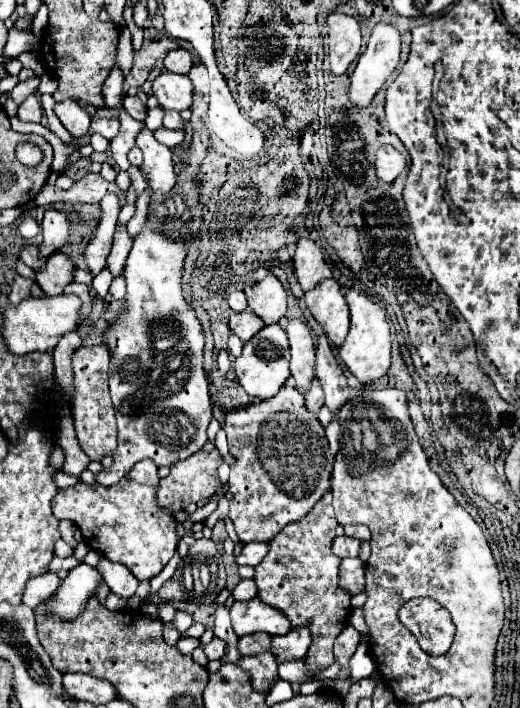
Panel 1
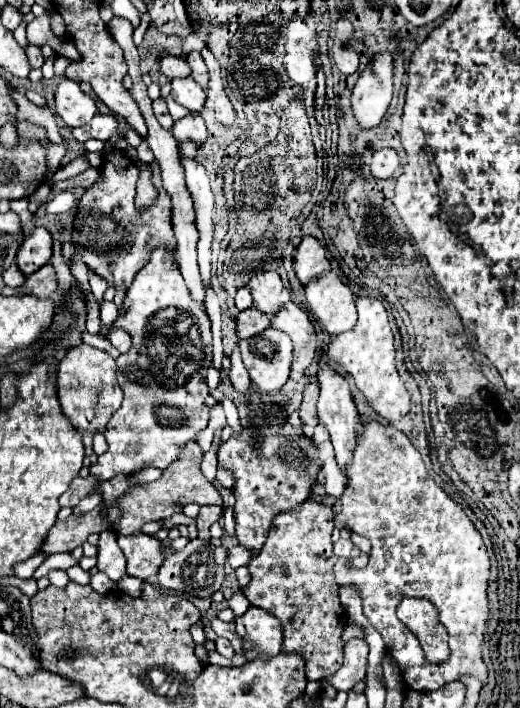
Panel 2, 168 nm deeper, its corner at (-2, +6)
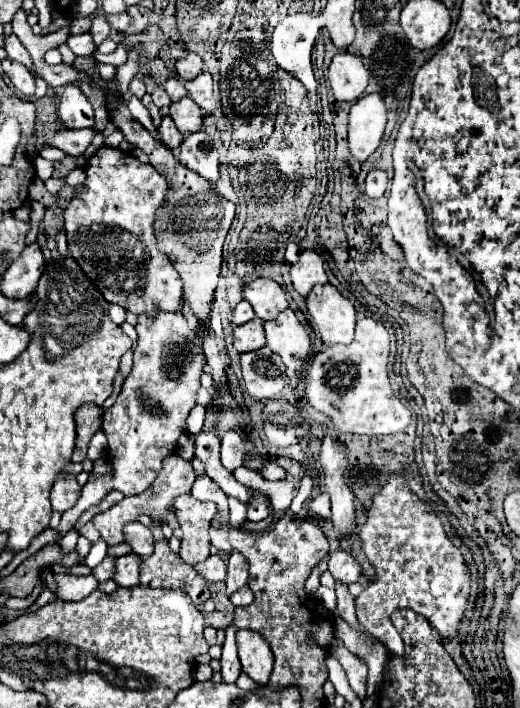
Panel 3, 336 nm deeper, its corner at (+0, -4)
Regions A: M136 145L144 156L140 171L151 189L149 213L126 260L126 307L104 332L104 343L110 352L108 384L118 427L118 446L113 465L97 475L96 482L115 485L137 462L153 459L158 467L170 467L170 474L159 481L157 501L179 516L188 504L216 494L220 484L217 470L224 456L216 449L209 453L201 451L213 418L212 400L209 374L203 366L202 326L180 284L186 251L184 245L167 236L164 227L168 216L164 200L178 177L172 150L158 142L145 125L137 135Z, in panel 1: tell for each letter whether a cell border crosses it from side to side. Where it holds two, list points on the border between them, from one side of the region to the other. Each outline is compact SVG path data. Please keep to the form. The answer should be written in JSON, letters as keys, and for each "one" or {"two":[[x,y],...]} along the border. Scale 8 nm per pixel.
{"A":{"two":[[200,451],[188,455],[170,467]]}}

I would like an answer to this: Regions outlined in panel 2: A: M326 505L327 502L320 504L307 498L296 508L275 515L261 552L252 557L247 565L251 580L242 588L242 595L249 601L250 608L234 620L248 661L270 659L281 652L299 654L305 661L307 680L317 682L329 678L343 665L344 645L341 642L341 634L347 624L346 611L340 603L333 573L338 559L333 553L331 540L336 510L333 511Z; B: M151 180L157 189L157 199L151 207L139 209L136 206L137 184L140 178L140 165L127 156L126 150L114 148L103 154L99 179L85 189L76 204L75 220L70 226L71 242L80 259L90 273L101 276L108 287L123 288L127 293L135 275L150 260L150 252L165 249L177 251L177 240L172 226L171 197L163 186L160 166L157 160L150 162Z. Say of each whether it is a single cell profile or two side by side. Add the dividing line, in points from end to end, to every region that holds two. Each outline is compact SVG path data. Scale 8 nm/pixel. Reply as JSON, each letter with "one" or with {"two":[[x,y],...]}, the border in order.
{"A":{"two":[[250,606],[254,605],[268,611],[279,622],[282,628],[281,651]]},"B":"one"}

